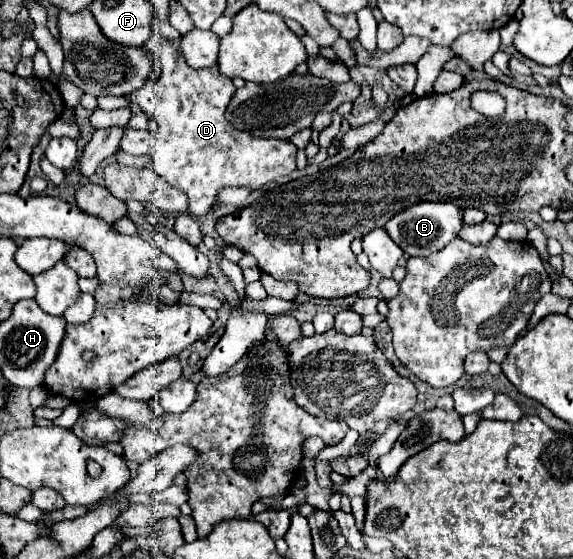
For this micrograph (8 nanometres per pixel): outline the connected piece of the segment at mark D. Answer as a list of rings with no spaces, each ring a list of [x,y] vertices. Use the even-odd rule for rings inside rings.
[[[152,32],[144,48],[160,70],[160,76],[150,78],[140,90],[128,94],[126,100],[148,112],[150,130],[156,136],[150,152],[152,166],[168,184],[186,192],[192,216],[204,216],[214,204],[216,192],[224,186],[254,190],[296,168],[296,146],[290,140],[256,138],[226,120],[224,114],[236,88],[216,66],[202,70],[188,68],[180,48],[160,32]]]

